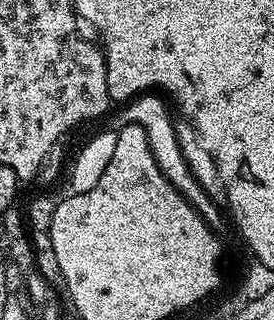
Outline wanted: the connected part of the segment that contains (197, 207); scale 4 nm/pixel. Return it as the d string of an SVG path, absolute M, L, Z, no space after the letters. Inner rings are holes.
M156 94L137 95L131 103L121 107L124 109L120 112L119 123L121 125L137 124L138 126L142 126L142 130L146 130L146 138L150 142L150 150L154 154L154 162L158 162L158 166L162 170L164 177L189 200L193 210L208 223L209 228L220 230L220 227L224 224L224 220L226 224L225 213L222 211L222 208L222 213L220 213L219 206L204 193L204 188L200 185L199 178L192 173L192 168L188 165L187 158L184 157L184 148L180 145L179 138L176 137L176 128L172 125L172 116L168 113L167 106L159 98L161 99Z

